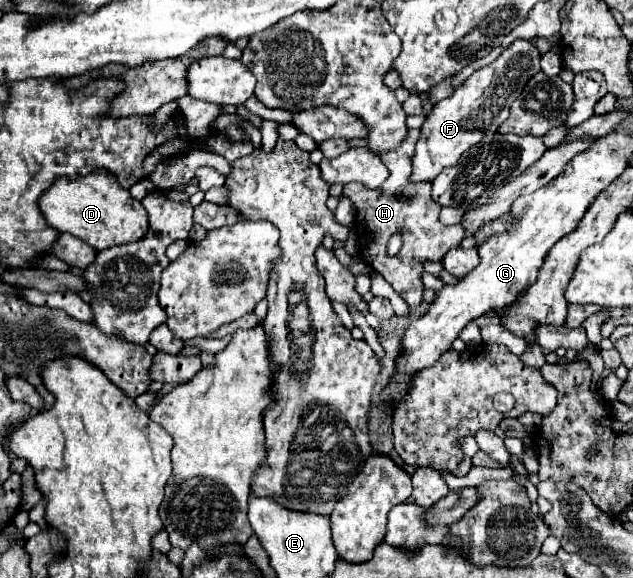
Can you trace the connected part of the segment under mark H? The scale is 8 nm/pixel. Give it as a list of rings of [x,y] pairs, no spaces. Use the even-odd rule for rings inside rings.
[[[410,130],[408,138],[402,142],[402,146],[394,152],[388,152],[382,156],[384,166],[390,170],[388,180],[376,188],[370,190],[364,184],[346,184],[344,194],[352,200],[356,206],[356,238],[360,246],[360,256],[366,266],[376,270],[384,276],[386,282],[392,284],[394,292],[412,308],[416,310],[422,304],[424,294],[424,262],[442,262],[444,254],[452,248],[458,248],[464,240],[464,228],[460,226],[444,226],[438,220],[438,214],[442,206],[432,200],[430,188],[432,184],[410,184],[410,172],[412,172],[412,156],[414,146],[418,142],[420,130]],[[394,234],[402,234],[402,248],[396,256],[388,256],[386,246]]]

